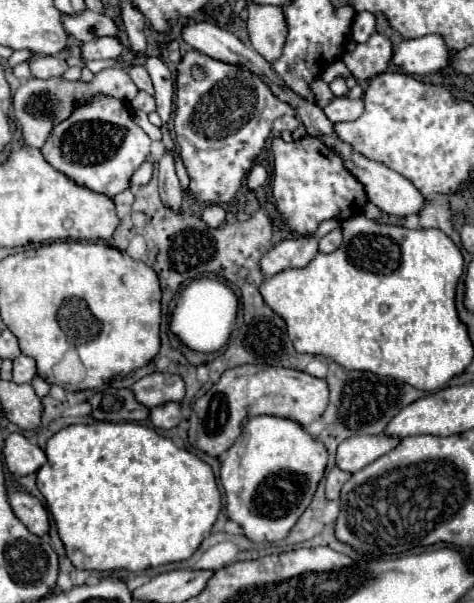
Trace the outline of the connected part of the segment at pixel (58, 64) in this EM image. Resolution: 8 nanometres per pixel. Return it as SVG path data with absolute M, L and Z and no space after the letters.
M35 56L31 62L31 72L35 78L59 78L67 72L67 62L65 58L57 56Z

